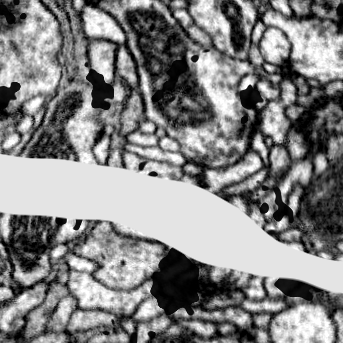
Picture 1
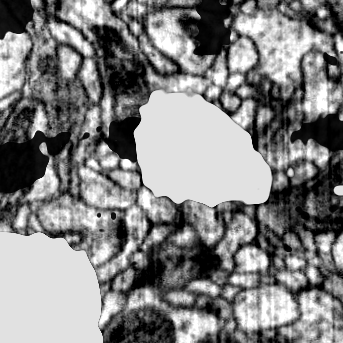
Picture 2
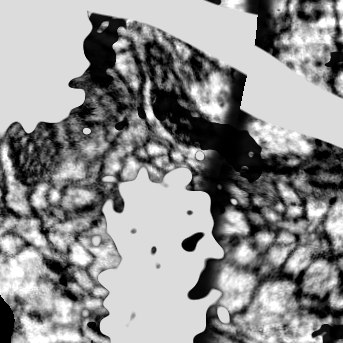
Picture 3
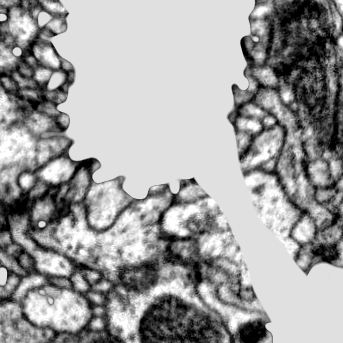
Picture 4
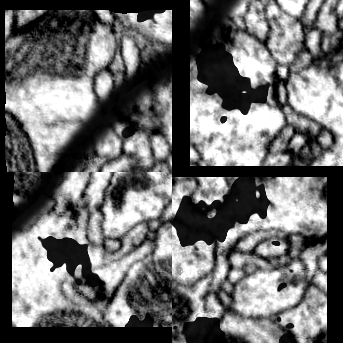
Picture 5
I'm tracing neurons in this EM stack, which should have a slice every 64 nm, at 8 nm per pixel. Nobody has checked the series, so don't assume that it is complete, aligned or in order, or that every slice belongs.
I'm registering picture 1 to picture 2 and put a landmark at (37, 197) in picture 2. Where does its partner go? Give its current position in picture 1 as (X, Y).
(62, 235)

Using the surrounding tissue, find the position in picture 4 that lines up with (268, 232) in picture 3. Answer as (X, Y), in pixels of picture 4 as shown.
(17, 262)

